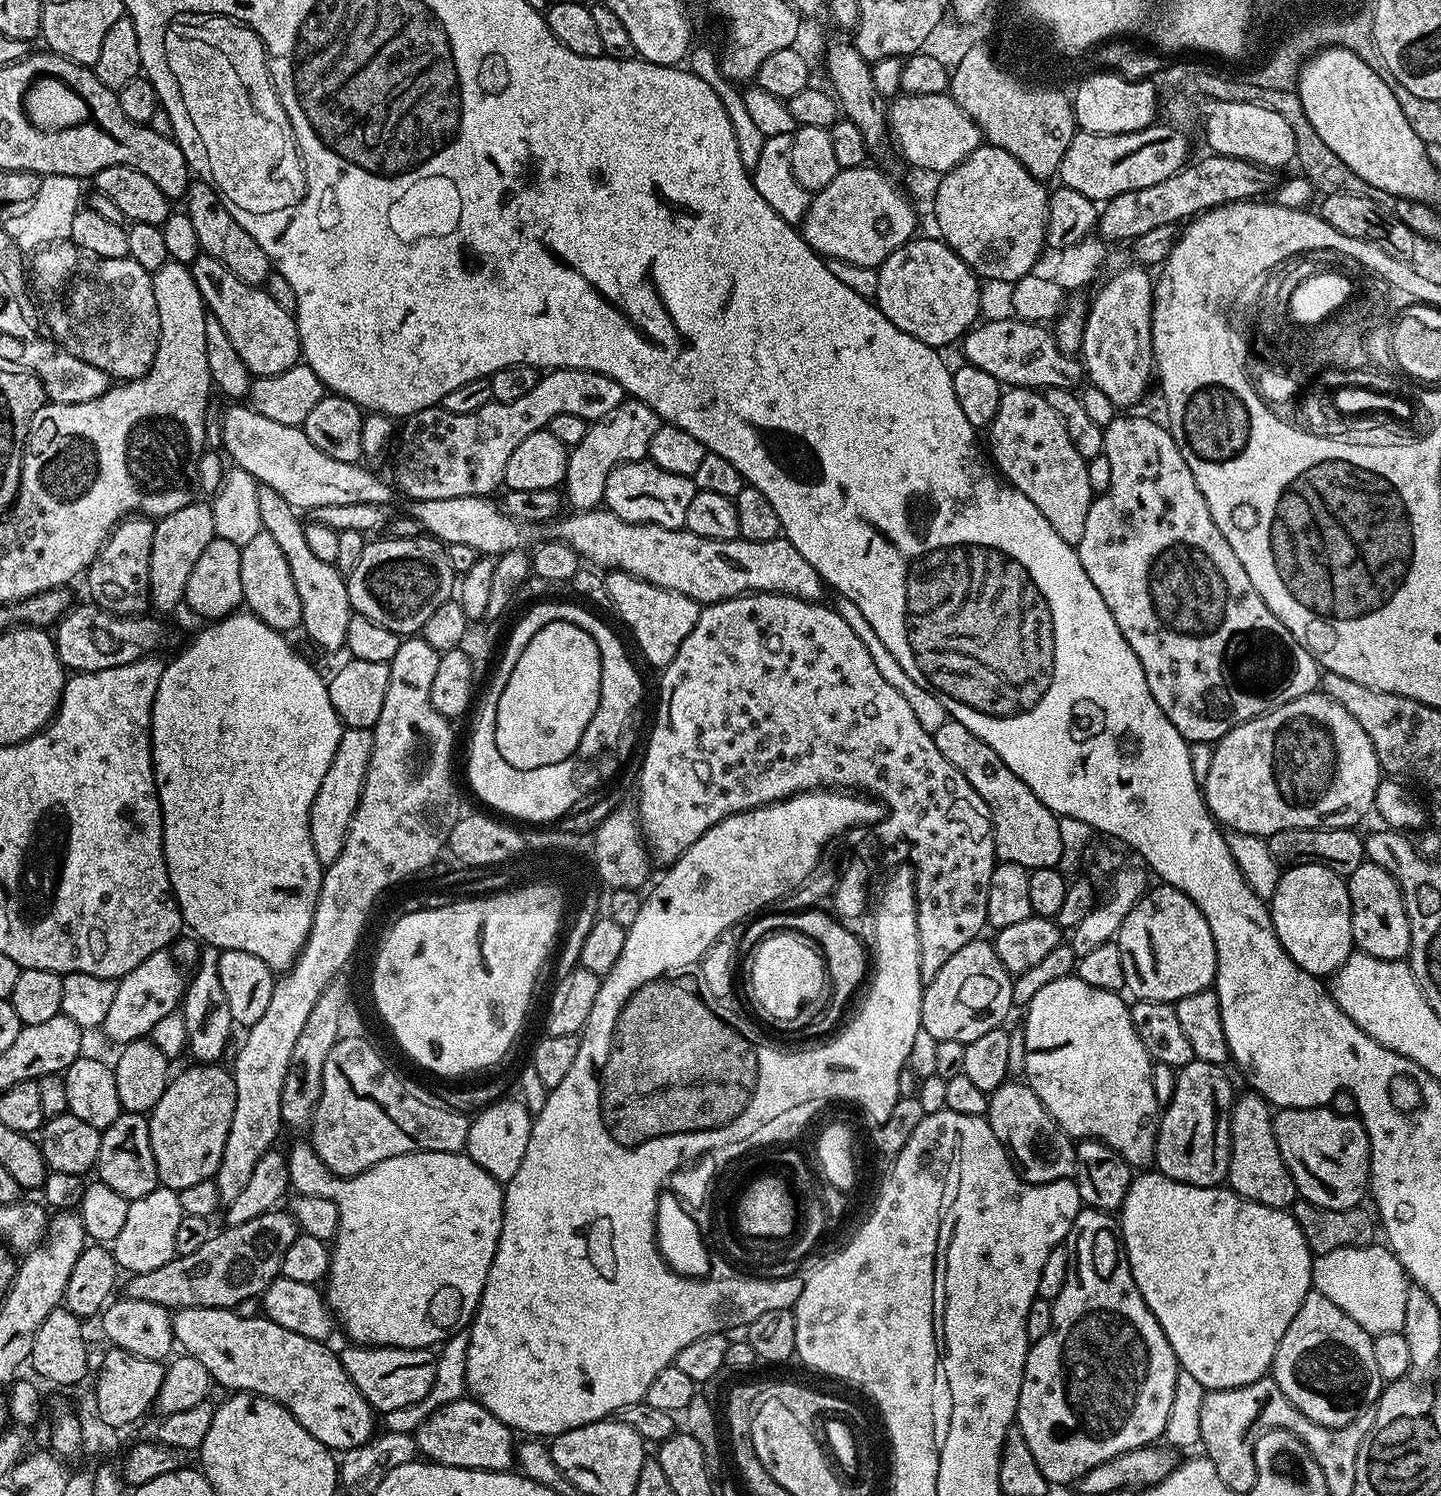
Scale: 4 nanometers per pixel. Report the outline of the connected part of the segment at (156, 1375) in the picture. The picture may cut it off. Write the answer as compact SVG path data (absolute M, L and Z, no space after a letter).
M115 1346L107 1349L104 1361L100 1364L100 1373L96 1376L96 1405L94 1411L98 1418L106 1422L112 1430L124 1428L135 1420L140 1420L156 1403L158 1390L162 1390L162 1378L165 1365L159 1360L138 1358L130 1350Z

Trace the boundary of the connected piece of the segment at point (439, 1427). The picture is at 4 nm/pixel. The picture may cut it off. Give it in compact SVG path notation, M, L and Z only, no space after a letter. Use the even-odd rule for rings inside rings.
M461 1398L442 1405L417 1426L414 1439L419 1455L433 1464L469 1468L483 1472L506 1472L516 1459L517 1441L512 1441L513 1429L508 1428L490 1410L471 1398Z

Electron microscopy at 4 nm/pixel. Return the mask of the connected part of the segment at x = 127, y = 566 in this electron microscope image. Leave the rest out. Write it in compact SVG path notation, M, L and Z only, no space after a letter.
M133 514L116 525L86 573L91 603L116 616L135 616L149 607L148 575L155 529L156 525L149 517L139 514Z

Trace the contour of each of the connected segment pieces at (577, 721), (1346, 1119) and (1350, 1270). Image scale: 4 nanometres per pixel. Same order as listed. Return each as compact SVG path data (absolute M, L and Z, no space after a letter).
M554 621L543 626L519 655L498 700L495 731L498 754L522 770L554 766L554 762L573 759L577 755L576 751L581 751L584 731L586 726L590 726L590 718L594 718L594 710L598 710L599 693L600 655L594 638L590 638L586 630L566 621Z
M1325 1106L1323 1108L1281 1108L1272 1117L1272 1125L1274 1126L1274 1134L1278 1142L1278 1150L1282 1154L1282 1158L1286 1162L1286 1166L1290 1170L1290 1174L1296 1183L1297 1193L1303 1199L1308 1200L1311 1204L1317 1204L1323 1208L1330 1210L1342 1210L1343 1208L1354 1208L1361 1203L1360 1199L1365 1199L1366 1189L1370 1184L1370 1177L1368 1174L1368 1135L1364 1129L1364 1123L1360 1121L1355 1115L1339 1116L1336 1112L1331 1112L1331 1107Z
M1373 1242L1366 1248L1330 1250L1330 1254L1315 1257L1312 1262L1313 1289L1326 1294L1338 1310L1350 1314L1372 1336L1404 1331L1406 1294L1410 1287L1408 1274L1392 1249L1378 1245Z

